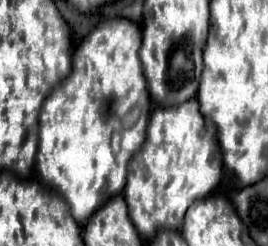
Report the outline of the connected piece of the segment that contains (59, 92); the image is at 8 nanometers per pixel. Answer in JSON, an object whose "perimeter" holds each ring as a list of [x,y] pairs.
{"perimeter":[[[112,18],[98,22],[94,30],[76,46],[72,72],[42,102],[36,168],[42,176],[40,180],[64,196],[72,216],[80,224],[84,224],[108,198],[124,190],[128,160],[144,142],[152,102],[146,90],[146,78],[142,78],[142,62],[138,62],[140,46],[142,30],[132,20]]]}

